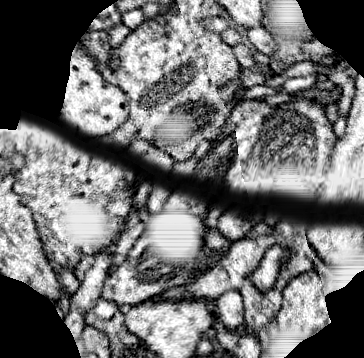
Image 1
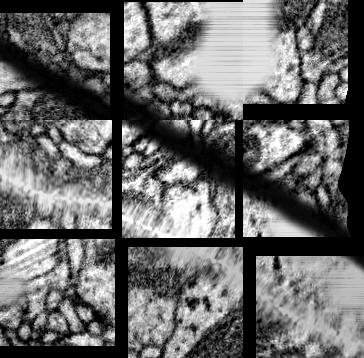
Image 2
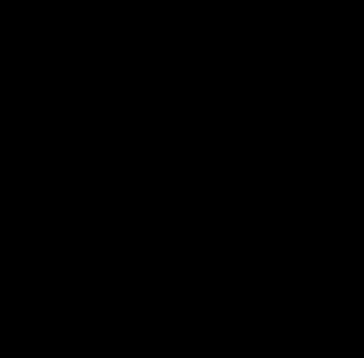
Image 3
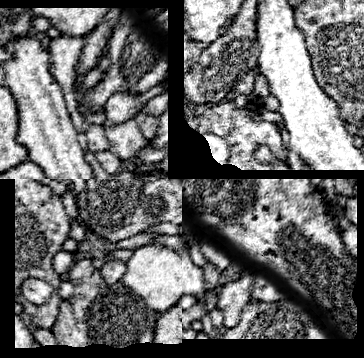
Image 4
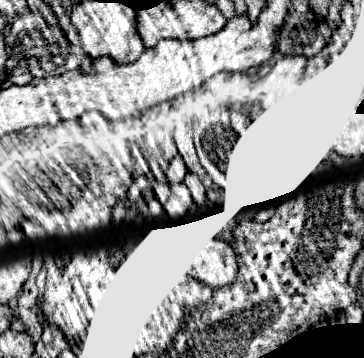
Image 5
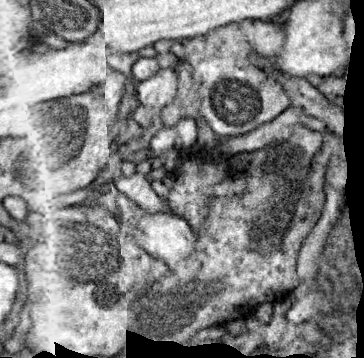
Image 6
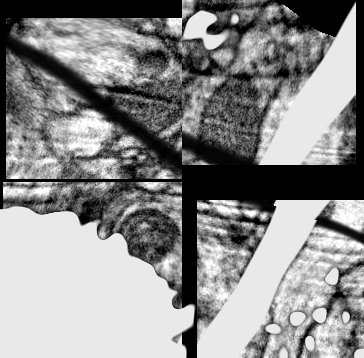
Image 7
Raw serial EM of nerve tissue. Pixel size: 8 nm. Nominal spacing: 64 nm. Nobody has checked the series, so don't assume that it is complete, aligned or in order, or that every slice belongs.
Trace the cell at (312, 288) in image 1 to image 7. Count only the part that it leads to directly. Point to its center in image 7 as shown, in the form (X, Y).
(329, 343)

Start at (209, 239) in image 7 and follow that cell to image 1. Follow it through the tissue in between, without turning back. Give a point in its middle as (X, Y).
(155, 261)

